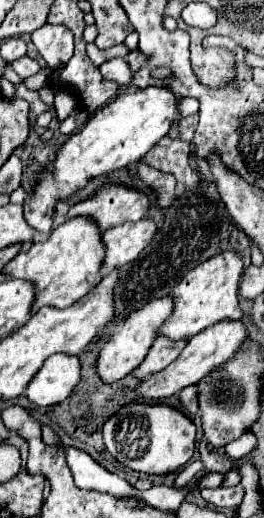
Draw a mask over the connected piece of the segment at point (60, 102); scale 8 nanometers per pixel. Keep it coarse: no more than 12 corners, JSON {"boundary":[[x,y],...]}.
{"boundary":[[55,89],[55,113],[65,121],[77,101],[71,91]]}

